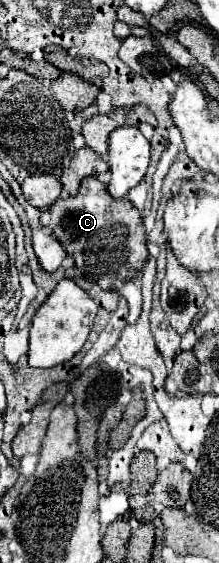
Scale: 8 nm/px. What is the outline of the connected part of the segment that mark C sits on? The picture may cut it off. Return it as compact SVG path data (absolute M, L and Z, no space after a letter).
M95 175L81 183L75 197L61 197L55 201L55 205L41 215L41 223L63 243L67 253L73 257L75 267L105 291L113 291L119 281L123 283L133 279L149 257L139 211L127 199L113 199L105 183L101 183Z

